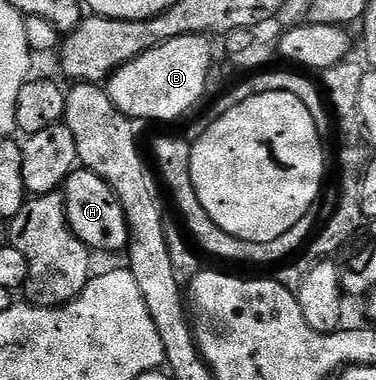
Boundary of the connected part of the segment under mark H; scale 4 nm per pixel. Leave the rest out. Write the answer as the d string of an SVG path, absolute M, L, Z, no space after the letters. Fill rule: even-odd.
M77 168L71 173L61 187L65 216L72 232L92 252L99 250L103 254L115 254L126 251L129 232L127 231L127 217L109 184L97 176L97 172Z

